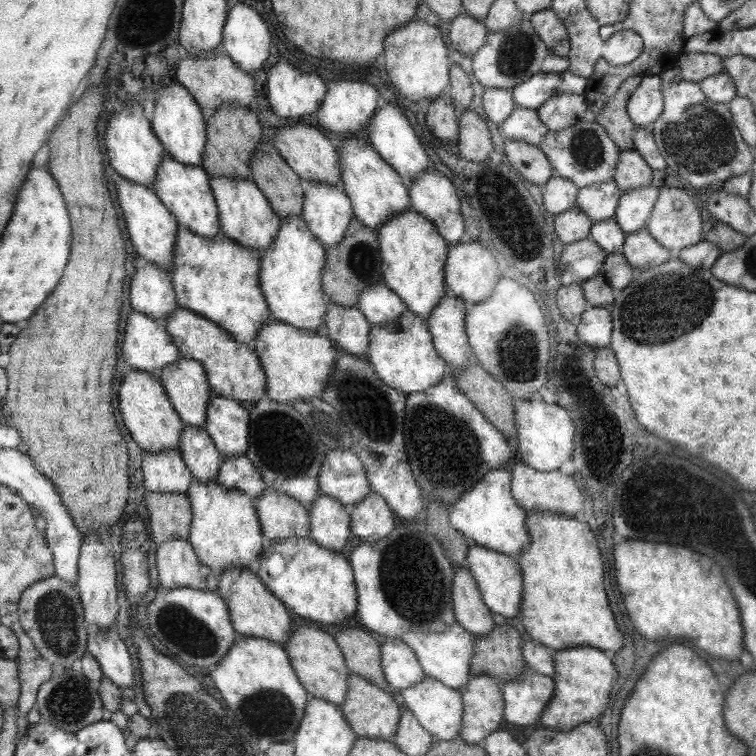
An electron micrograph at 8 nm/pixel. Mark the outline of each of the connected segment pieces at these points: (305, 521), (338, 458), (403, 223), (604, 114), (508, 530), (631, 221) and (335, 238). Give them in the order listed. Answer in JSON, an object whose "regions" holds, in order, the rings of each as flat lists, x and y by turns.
{"regions":[[[268,486,257,498,255,508,268,542,310,536,309,509,277,489]],[[329,450,322,462,318,476,321,494,334,497,349,508,363,502,370,494,370,482,362,461,351,450]],[[411,208,399,212,393,219,387,219,387,223,383,223,383,227,379,227,375,233,382,254,382,282,402,299,403,304,406,305,406,310,426,320,435,310,435,306,438,306,439,299,443,299,443,295,447,293,445,268,449,251,446,240,443,240,442,235,431,221]],[[630,76,622,86,619,86,615,94,611,95,611,98,601,96,603,108,596,118,590,118,602,125,618,148,623,151,635,148,635,126,626,112,626,104,641,80,640,76]],[[491,469,475,486,463,492,459,500,447,507,450,526,479,546,510,557,522,554,527,543,531,543,531,538,525,528,525,512,519,508,519,504,515,504,516,500,511,498,510,484,511,472]],[[652,185,621,191,618,208,612,218,625,235,642,230,657,200,658,189]],[[307,182,304,190,302,219,324,249,338,246,354,220,349,197,341,187,327,183]]]}

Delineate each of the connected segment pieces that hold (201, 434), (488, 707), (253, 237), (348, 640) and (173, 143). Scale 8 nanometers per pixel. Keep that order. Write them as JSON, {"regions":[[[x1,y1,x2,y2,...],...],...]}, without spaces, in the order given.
{"regions":[[[186,425,178,452,182,454,182,460,193,474,193,479,209,483,218,478,223,458,205,428]],[[471,675,466,686,457,691,462,694,465,712,459,737,467,743,481,744,487,735,499,730,499,720,505,717,500,684,489,675]],[[210,176,210,188,214,192,218,204,219,231,221,235,233,239,243,247,270,250,271,245,278,238,281,218,271,212,270,203,263,198,264,193,250,178,243,177,213,177]],[[349,627,335,633,334,640,346,660,346,668,351,673,366,678,379,689,394,694,395,689,382,672,381,645,364,628]],[[169,80,161,87,159,97,155,99,151,128,155,136,163,143,168,156,184,165,202,166,203,154,205,153,206,125,203,122,202,109,197,101,187,92,187,89]]]}

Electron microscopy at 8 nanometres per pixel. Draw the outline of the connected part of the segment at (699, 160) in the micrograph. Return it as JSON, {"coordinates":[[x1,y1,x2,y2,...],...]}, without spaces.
{"coordinates":[[695,81,663,85,665,106,662,115,648,129,653,134,655,146,677,177,694,192,702,193,714,180,728,179,751,170,753,151,742,139,741,133,730,116,728,103,710,101]]}

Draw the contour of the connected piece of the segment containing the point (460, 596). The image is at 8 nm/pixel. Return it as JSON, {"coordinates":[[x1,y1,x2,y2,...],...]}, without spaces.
{"coordinates":[[454,567,454,586,451,598,454,602,456,622,474,638,485,637,494,630,490,609,482,601,478,584,466,567]]}

